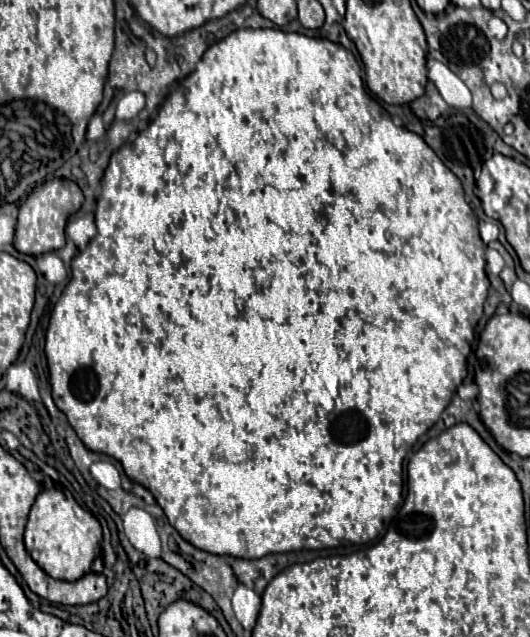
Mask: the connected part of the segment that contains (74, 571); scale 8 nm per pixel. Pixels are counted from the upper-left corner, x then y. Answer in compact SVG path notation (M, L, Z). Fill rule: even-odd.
M44 490L30 510L24 540L28 554L48 576L72 582L90 572L102 540L102 528L90 512L68 500L60 490Z

